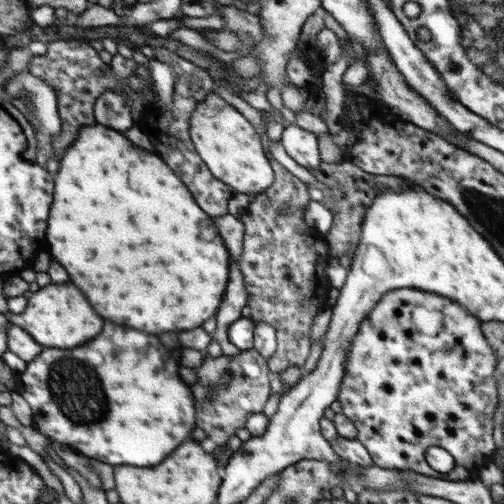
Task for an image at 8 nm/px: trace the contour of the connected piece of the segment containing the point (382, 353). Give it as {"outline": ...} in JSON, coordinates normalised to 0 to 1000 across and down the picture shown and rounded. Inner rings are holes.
{"outline":[[[772,575],[742,605],[736,621],[718,637],[714,657],[694,677],[692,696],[679,762],[675,764],[669,794],[681,806],[681,819],[702,839],[710,861],[708,871],[724,883],[738,907],[740,919],[764,929],[762,933],[813,933],[825,940],[847,942],[853,948],[869,948],[885,954],[935,954],[948,950],[954,929],[976,917],[984,901],[984,883],[976,871],[980,845],[980,817],[988,806],[986,752],[980,748],[986,706],[968,685],[960,661],[956,661],[956,637],[937,627],[919,607],[891,591],[873,591],[869,583],[849,583],[837,575]],[[853,885],[873,885],[901,907],[901,927],[889,940],[865,940],[849,923],[841,901]]]}

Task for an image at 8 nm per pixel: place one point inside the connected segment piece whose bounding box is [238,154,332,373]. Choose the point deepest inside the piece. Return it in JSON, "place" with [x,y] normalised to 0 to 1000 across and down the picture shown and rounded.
{"place":[563,516]}

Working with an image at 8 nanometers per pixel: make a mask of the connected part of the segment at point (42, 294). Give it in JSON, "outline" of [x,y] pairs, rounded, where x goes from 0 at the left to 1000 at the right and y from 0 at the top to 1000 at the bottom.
{"outline":[[[95,563],[63,583],[52,615],[40,623],[16,621],[24,643],[56,659],[75,683],[95,690],[151,690],[202,659],[206,635],[187,619],[171,587],[147,563]]]}

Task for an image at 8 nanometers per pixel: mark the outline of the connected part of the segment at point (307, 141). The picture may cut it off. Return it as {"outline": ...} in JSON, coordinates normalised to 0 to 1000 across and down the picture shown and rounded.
{"outline":[[[587,246],[573,248],[563,256],[556,282],[571,310],[595,329],[609,335],[631,333],[637,323],[631,276],[623,264],[603,258]]]}

